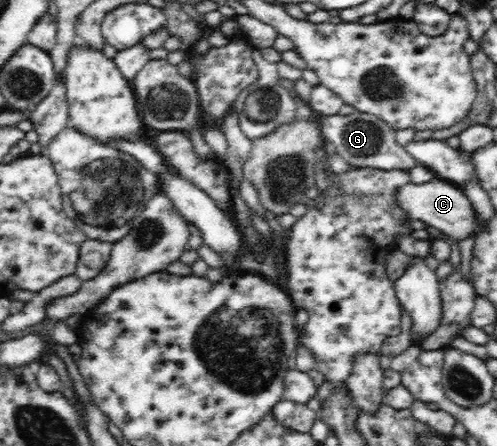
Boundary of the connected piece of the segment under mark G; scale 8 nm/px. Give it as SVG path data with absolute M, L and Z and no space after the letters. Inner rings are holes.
M355 111L349 116L324 116L316 114L316 122L325 141L332 142L338 153L356 169L378 168L380 170L412 170L421 164L396 141L395 130L376 116Z

